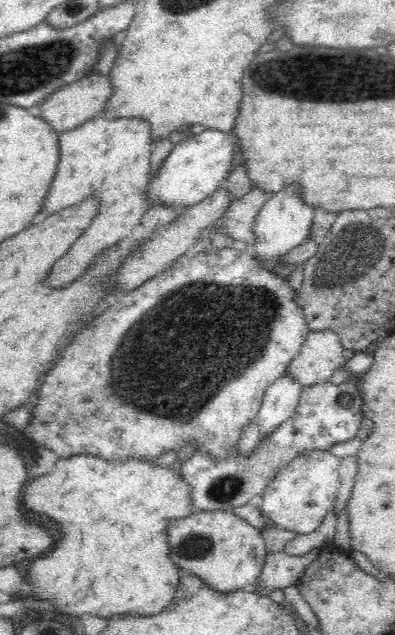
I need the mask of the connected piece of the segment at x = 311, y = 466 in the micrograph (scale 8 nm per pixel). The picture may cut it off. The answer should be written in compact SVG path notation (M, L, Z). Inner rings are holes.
M309 451L298 455L288 466L276 470L276 476L272 478L272 482L268 482L256 501L260 512L270 525L284 530L298 534L310 534L318 530L337 498L341 485L338 470L340 462L341 459L329 451Z

